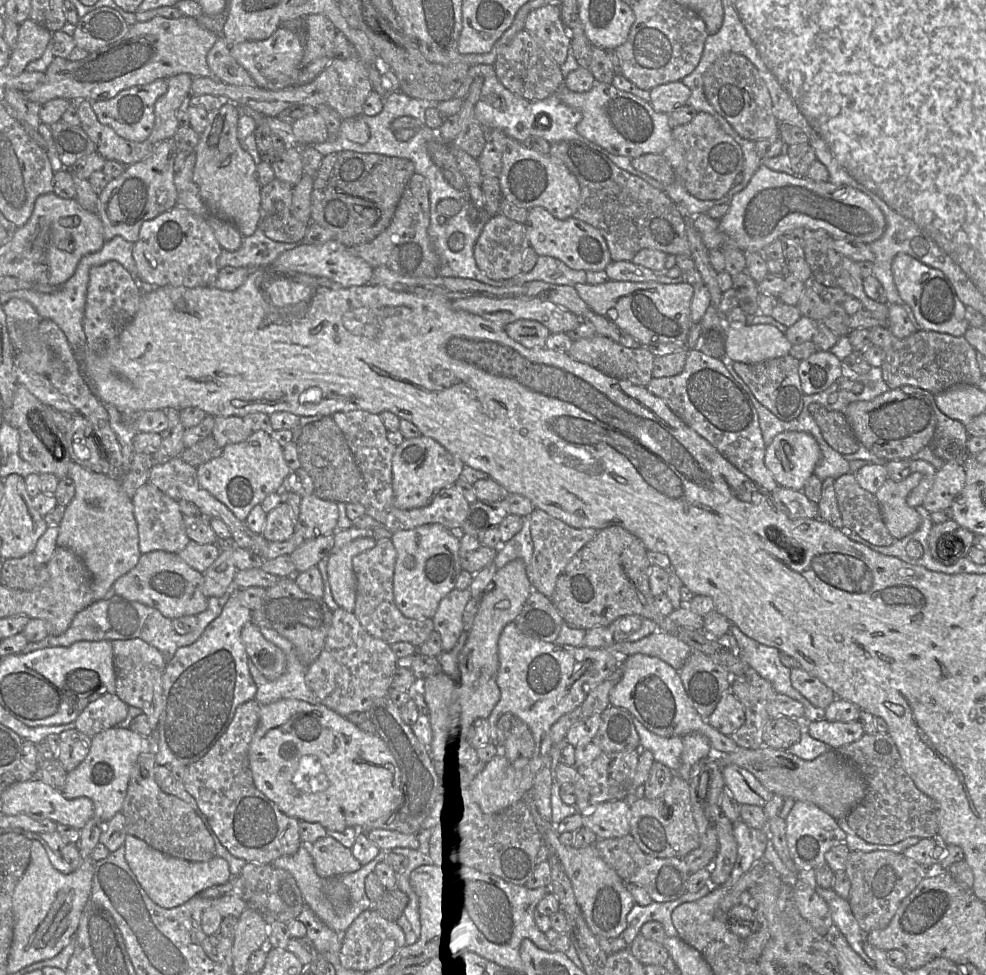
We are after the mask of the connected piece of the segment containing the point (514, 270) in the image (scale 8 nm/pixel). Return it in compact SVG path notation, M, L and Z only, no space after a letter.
M499 213L489 217L474 247L478 268L493 280L508 280L522 272L523 258L530 247L525 224Z

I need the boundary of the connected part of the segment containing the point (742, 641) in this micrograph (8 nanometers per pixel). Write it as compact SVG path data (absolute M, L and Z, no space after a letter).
M731 624L729 632L735 637L738 644L738 656L745 663L754 669L762 678L767 680L773 687L774 691L779 694L786 695L794 700L799 701L805 709L805 722L802 725L805 727L806 723L812 722L816 719L821 719L820 712L818 712L811 703L803 697L791 684L790 674L791 669L785 667L780 661L780 651L774 647L760 644L759 642L746 636L734 624Z

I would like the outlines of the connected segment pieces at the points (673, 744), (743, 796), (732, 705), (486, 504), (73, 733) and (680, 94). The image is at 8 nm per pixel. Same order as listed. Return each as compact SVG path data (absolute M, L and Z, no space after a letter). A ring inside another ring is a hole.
M636 717L633 723L640 738L640 749L649 750L654 760L677 772L681 765L683 739L680 736L662 737L648 730Z
M731 764L722 767L722 775L725 788L730 792L738 804L755 805L764 807L767 803L761 796L756 794L748 785L749 777L755 778L746 769ZM747 781L747 782L746 782Z
M728 691L721 697L706 721L720 733L730 736L745 722L743 705L731 691Z
M478 500L470 505L468 516L460 532L476 537L481 542L484 533L492 527L498 527L508 514L503 506L503 500Z
M69 729L59 734L59 749L56 760L70 772L87 756L91 745L91 737L76 729Z
M682 81L659 85L650 91L650 104L659 113L670 114L675 109L687 105L691 90Z

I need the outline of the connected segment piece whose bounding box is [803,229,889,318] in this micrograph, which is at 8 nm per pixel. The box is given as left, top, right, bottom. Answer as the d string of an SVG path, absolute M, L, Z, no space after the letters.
M804 230L804 258L812 271L812 278L827 287L842 288L846 294L857 298L868 311L887 318L888 305L879 303L867 296L863 288L863 277L860 274L858 265L852 259L844 256L834 248L834 238L824 230Z

